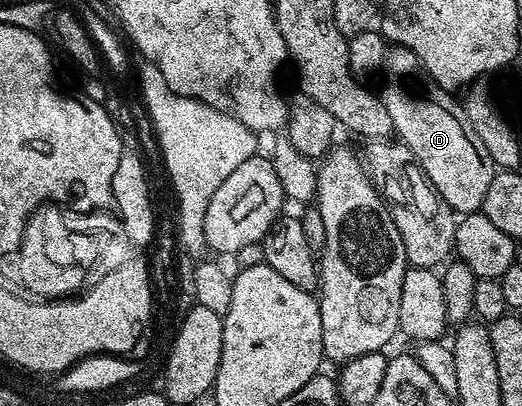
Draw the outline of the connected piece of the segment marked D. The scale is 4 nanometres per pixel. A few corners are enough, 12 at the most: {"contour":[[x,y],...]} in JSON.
{"contour":[[406,46],[379,89],[393,134],[458,215],[495,173],[467,112]]}

